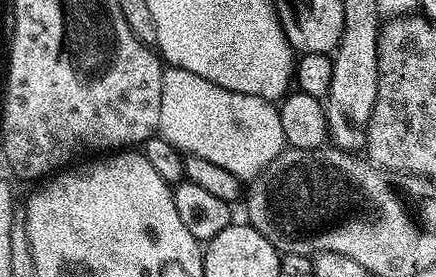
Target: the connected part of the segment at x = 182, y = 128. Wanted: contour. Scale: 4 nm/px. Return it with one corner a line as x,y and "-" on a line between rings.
173,67
162,71
158,127
175,149
200,155
200,159
208,159
240,179
259,177
287,148
275,102
228,91
208,79
200,79
200,75
192,75
192,71

